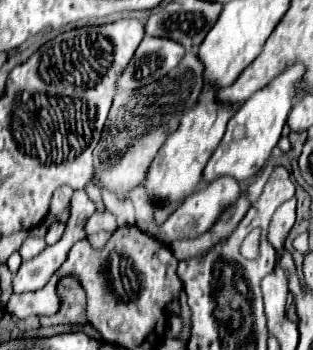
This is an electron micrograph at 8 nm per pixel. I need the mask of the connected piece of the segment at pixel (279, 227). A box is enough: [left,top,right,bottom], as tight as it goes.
[267,198,295,252]

